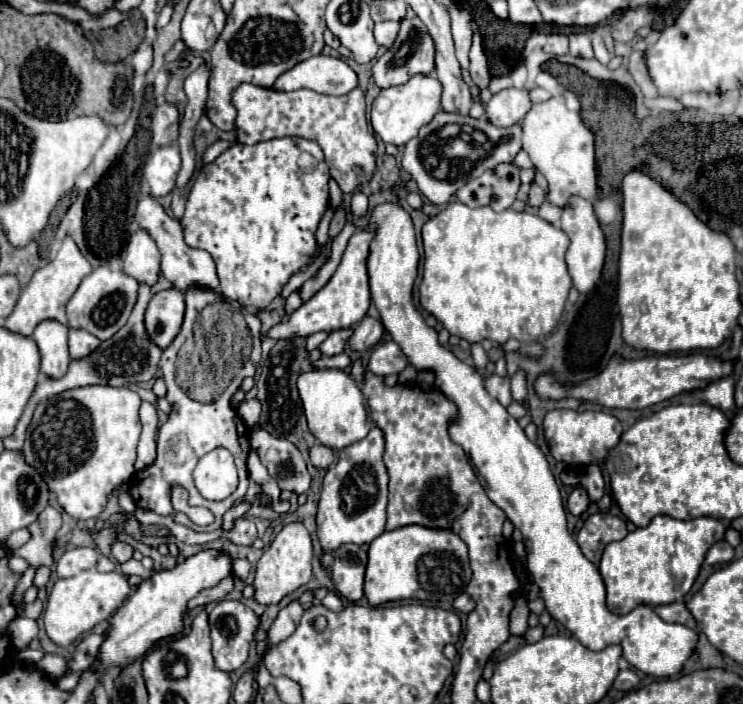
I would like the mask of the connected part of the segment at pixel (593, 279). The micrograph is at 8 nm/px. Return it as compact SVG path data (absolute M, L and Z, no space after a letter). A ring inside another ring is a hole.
M570 196L568 204L564 206L564 216L560 218L560 228L570 238L570 246L566 252L566 264L574 280L574 286L578 288L578 292L590 292L600 280L606 253L605 237L598 218L594 214L592 202L582 196Z

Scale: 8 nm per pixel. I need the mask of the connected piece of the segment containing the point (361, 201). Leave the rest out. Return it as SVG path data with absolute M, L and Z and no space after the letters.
M356 192L350 204L350 210L354 216L364 216L368 212L368 196L364 192Z

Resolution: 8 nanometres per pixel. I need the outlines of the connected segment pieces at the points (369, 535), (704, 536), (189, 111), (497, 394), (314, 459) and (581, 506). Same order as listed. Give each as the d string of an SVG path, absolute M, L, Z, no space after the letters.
M372 428L368 436L338 454L336 466L328 468L318 502L316 532L324 550L336 550L340 544L370 544L384 532L388 502L388 472L382 462L384 434Z
M656 516L646 528L636 528L634 532L628 532L628 536L620 542L612 542L604 548L602 560L600 560L600 574L606 584L606 602L608 608L614 614L628 614L640 604L648 606L662 606L662 604L672 604L684 600L688 590L692 588L700 566L704 562L704 552L716 542L724 538L726 526L722 526L720 520L716 518L694 518L694 520L676 520L672 516Z
M200 66L196 68L184 82L184 92L188 96L188 104L186 104L186 112L184 112L184 120L180 126L180 138L178 138L178 148L182 154L182 168L178 174L178 188L184 190L184 186L188 184L196 160L194 160L194 146L192 146L192 138L194 138L194 126L200 120L202 112L204 112L204 102L208 96L208 66Z
M492 374L484 380L484 386L486 386L486 392L498 400L502 406L508 406L512 402L512 396L510 396L510 378L502 378L498 374Z
M314 444L310 448L310 462L314 468L328 468L334 462L334 452L322 444Z
M578 486L578 488L574 488L574 490L572 490L572 494L568 496L566 508L568 508L568 512L570 512L570 514L580 516L580 514L582 514L582 512L588 508L588 504L590 504L590 500L588 500L586 490Z

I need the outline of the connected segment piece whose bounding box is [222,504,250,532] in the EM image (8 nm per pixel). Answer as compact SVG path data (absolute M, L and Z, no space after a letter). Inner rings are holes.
M236 504L236 506L232 506L232 508L224 514L222 530L224 530L224 532L232 530L232 528L234 528L234 522L236 522L238 518L242 518L242 516L246 514L246 510L248 510L248 508L250 508L250 504Z

